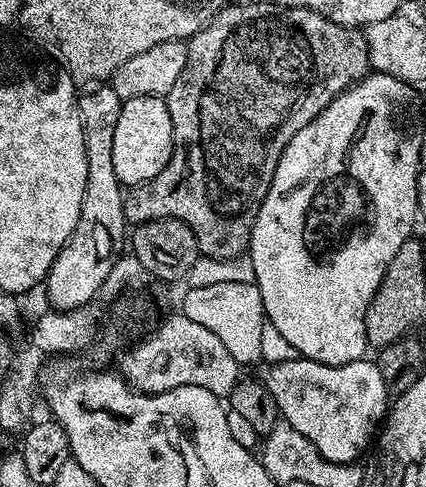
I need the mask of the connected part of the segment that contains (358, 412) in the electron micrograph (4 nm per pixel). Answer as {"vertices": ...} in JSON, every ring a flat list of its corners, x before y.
{"vertices":[[298,357,295,360,272,363,263,367,265,369,263,375,261,374,261,381,265,389,273,393,282,422,297,429,297,433,301,433,301,437,309,440,317,449,317,453,328,459,330,463,355,463,358,455,372,446,389,410,385,377,381,377,378,362,371,360,370,363,369,360,370,358,364,357,352,363,334,367]]}

